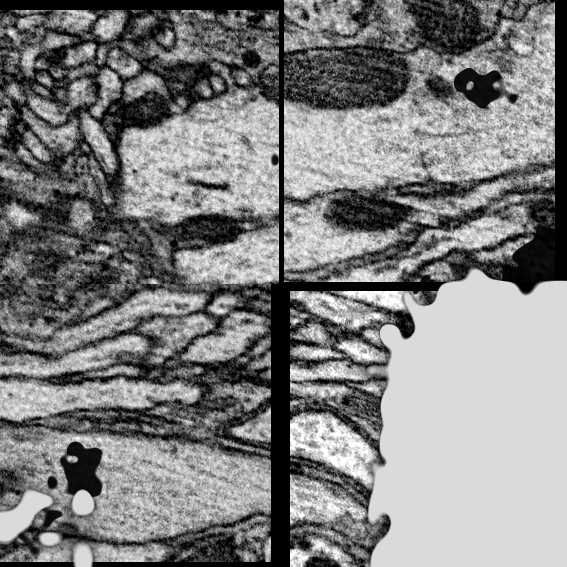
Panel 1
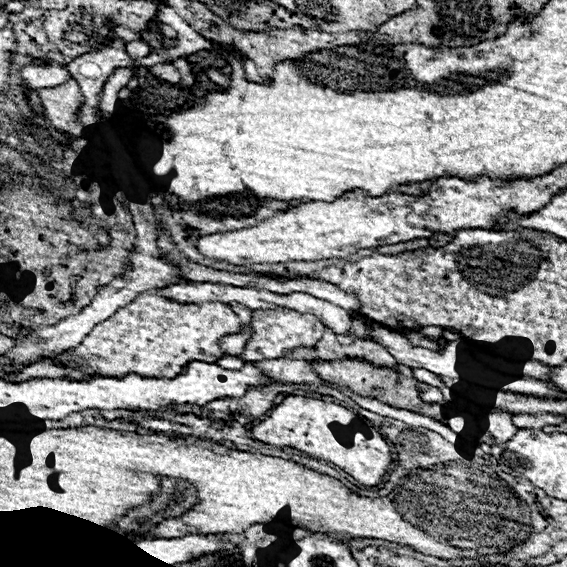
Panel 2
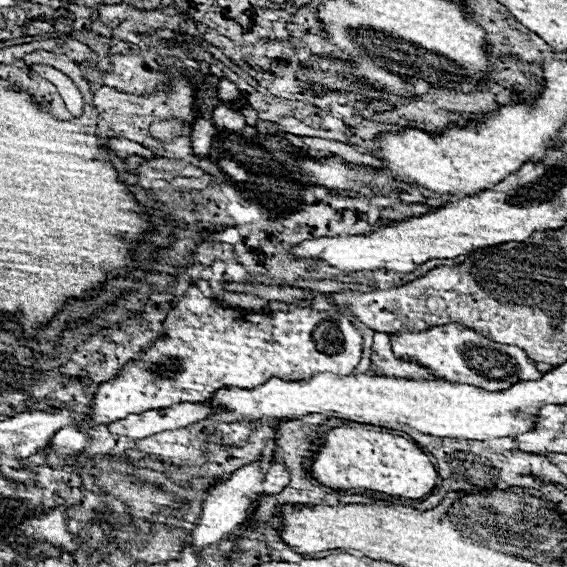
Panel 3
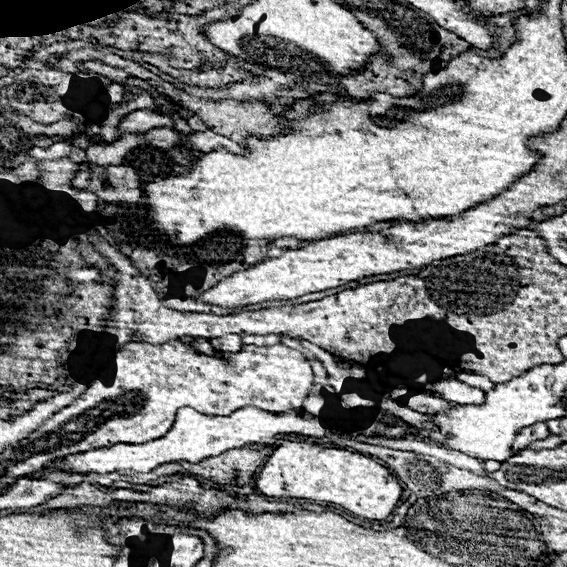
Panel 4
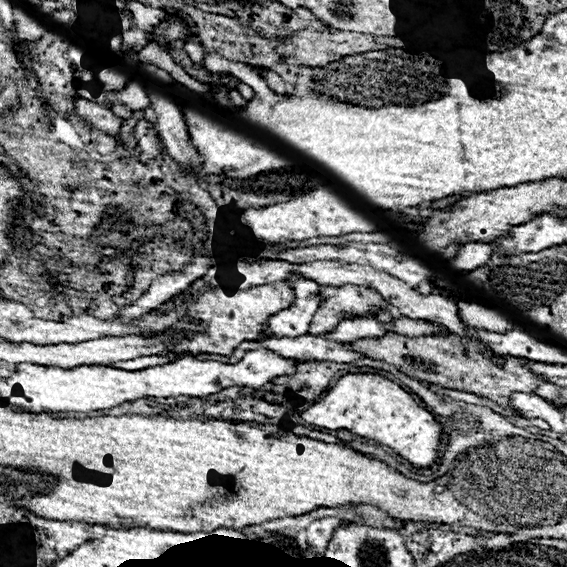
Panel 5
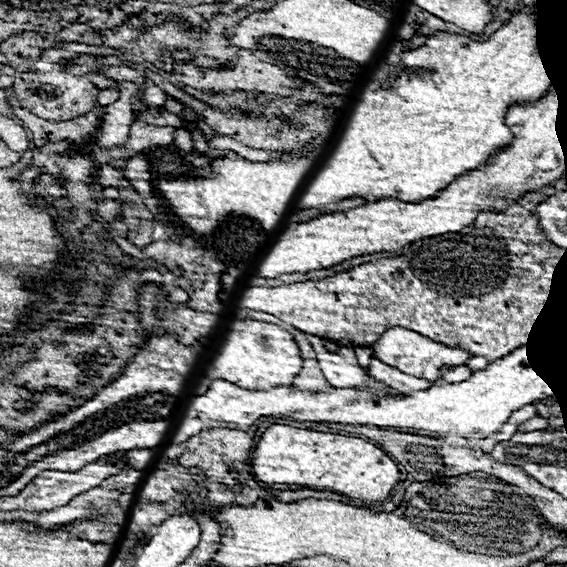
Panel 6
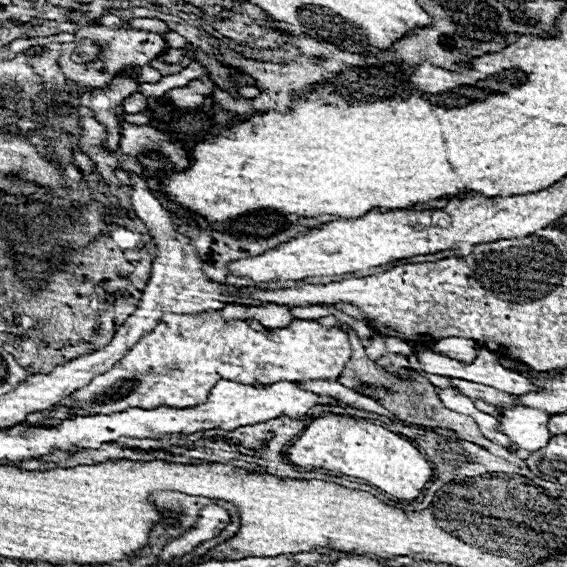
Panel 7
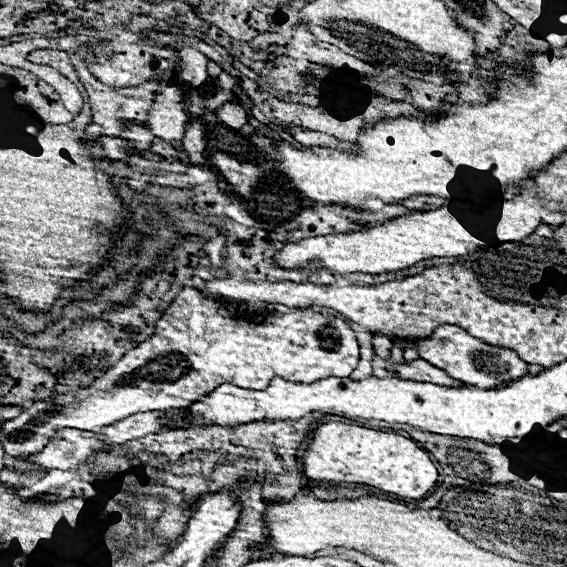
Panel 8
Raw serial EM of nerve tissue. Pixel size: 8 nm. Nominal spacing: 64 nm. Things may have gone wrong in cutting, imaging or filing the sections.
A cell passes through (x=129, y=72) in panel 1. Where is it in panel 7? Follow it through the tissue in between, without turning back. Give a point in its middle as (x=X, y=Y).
(x=145, y=75)

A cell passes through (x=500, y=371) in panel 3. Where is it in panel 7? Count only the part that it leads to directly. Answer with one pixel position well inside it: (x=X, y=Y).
(x=465, y=350)

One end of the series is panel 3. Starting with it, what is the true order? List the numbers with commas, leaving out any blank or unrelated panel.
3, 8, 6, 4, 7, 2, 5, 1

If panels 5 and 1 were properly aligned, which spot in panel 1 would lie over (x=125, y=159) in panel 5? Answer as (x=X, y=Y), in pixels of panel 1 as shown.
(x=69, y=191)

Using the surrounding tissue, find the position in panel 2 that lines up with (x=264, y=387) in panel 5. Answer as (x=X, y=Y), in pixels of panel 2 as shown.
(x=209, y=402)

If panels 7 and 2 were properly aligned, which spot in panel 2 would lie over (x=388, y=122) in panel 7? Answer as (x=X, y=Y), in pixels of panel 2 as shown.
(x=375, y=108)

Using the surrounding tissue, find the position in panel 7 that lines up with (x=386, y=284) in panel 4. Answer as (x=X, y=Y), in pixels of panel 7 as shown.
(x=432, y=265)

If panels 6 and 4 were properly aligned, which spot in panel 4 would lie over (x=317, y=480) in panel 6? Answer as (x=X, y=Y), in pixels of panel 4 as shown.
(x=323, y=496)

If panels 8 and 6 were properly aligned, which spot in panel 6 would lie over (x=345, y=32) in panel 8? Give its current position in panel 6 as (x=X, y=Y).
(x=297, y=55)

